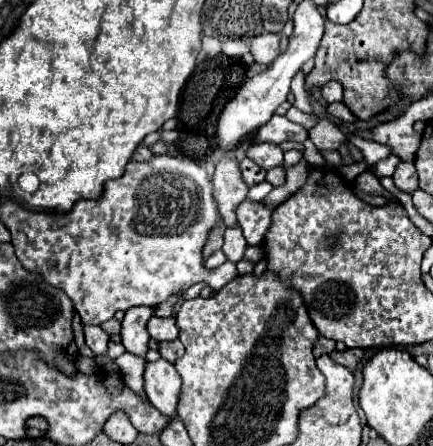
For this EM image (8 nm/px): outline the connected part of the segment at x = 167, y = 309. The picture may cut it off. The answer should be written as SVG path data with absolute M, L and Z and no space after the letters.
M172 296L168 302L158 304L158 306L154 308L154 316L158 316L158 318L168 318L168 316L172 316L172 306L176 304L176 300L178 300L178 296Z

